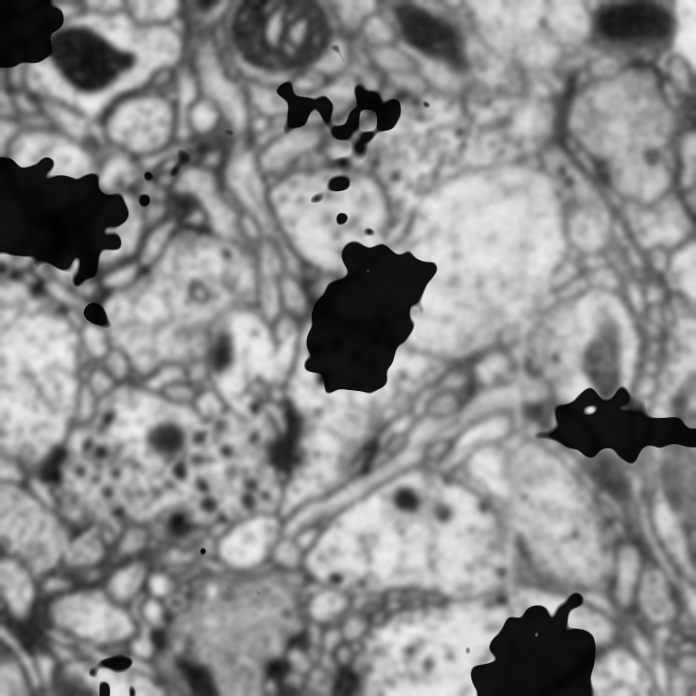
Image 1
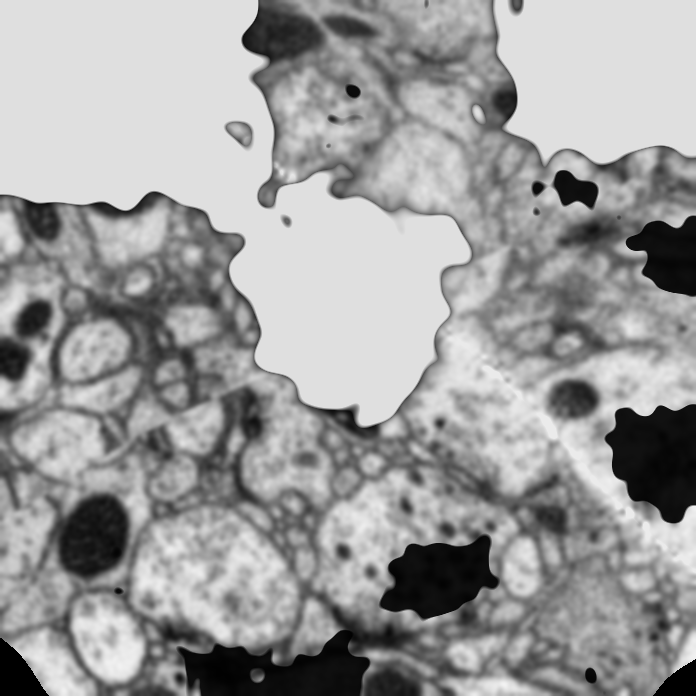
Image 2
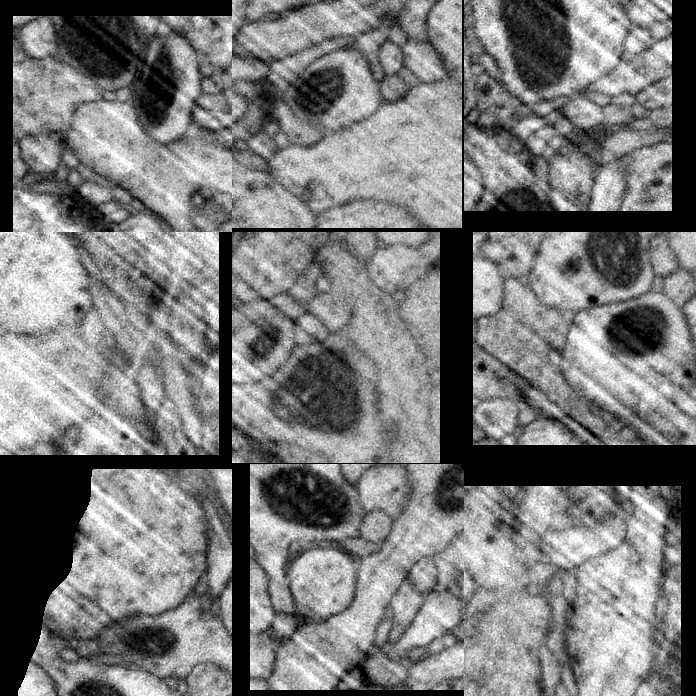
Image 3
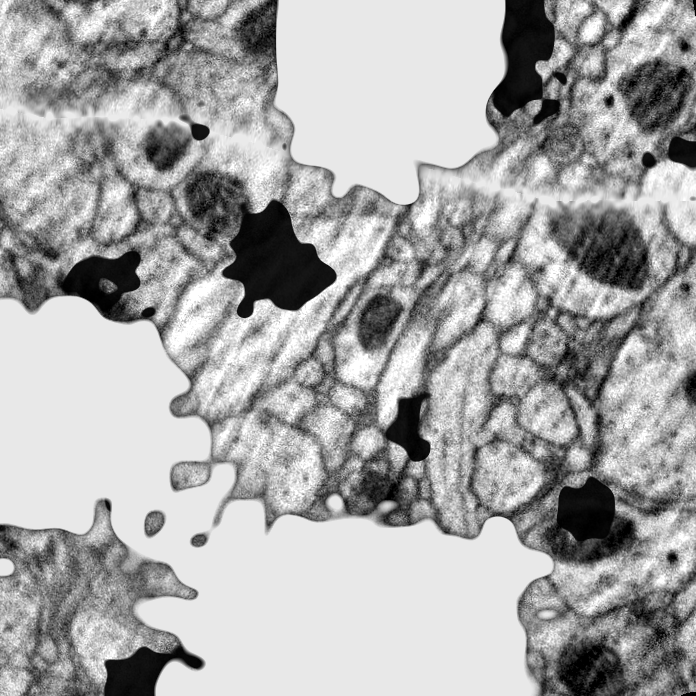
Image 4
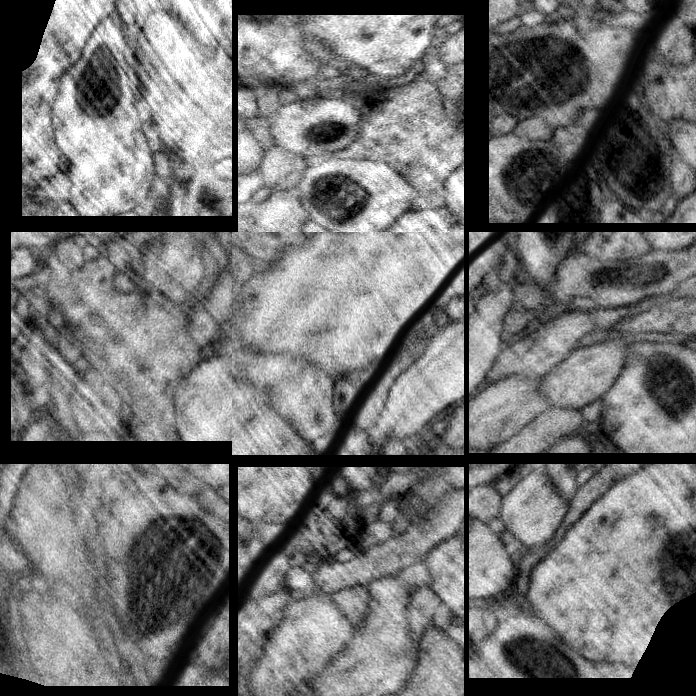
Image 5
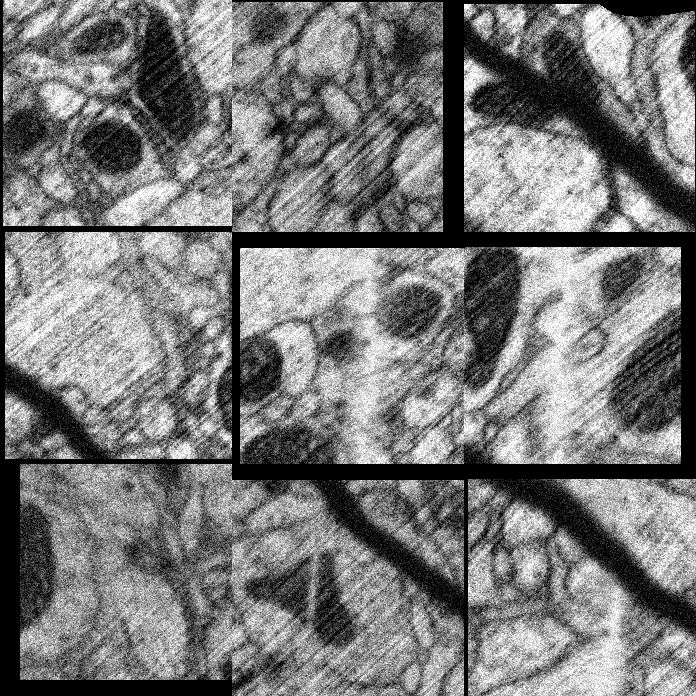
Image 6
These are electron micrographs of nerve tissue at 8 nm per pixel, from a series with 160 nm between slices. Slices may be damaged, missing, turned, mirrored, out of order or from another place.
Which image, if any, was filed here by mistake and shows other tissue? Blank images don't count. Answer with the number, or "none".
none

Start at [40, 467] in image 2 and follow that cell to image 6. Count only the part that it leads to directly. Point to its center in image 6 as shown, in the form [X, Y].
[326, 49]

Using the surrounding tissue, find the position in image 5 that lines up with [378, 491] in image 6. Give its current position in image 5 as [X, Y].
[97, 208]

